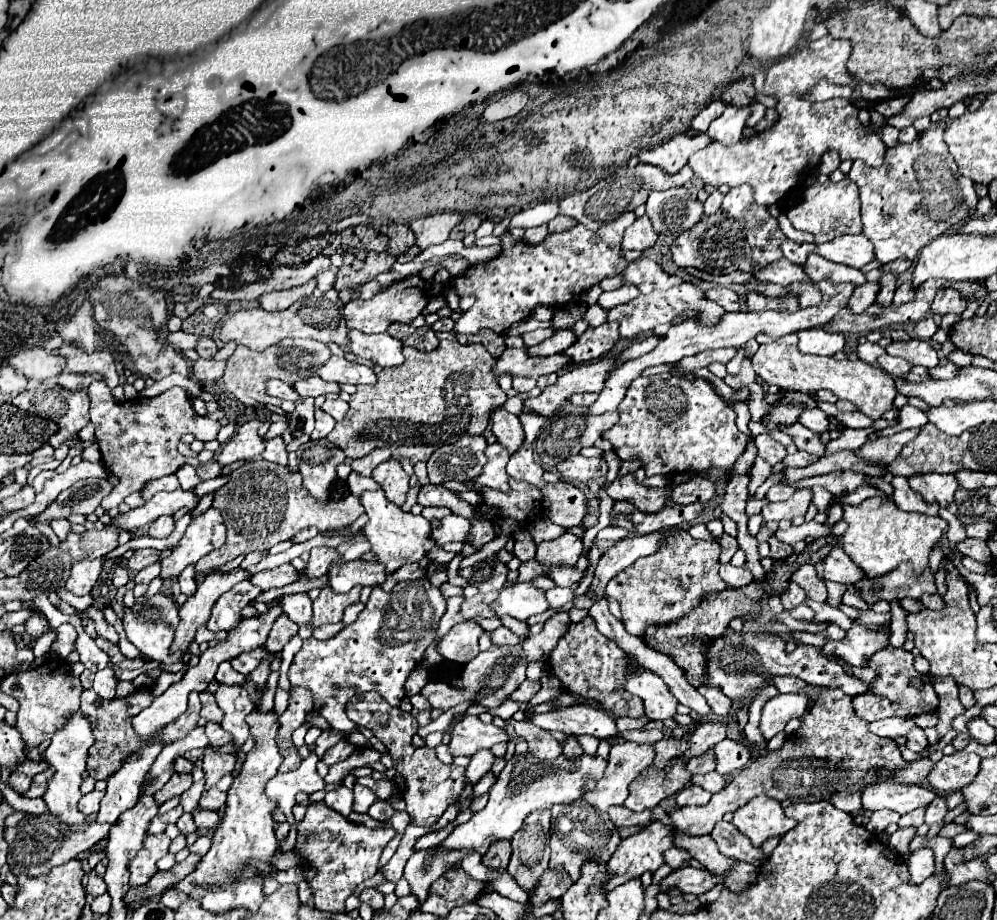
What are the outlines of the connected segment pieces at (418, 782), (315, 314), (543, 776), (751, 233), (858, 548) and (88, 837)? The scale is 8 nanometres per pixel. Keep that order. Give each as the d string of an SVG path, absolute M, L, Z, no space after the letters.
M365 692L357 694L347 702L345 708L347 716L359 724L365 726L367 730L373 732L375 738L379 738L389 756L393 758L393 768L397 770L397 776L405 778L405 788L401 792L401 800L407 804L407 812L411 823L417 826L432 826L443 815L449 804L455 804L465 788L465 768L461 766L447 766L443 764L433 748L413 748L411 736L415 736L419 724L415 716L403 712L401 708L389 706L377 692Z
M315 290L311 296L301 298L287 310L279 310L279 312L267 312L261 306L241 308L225 318L221 332L219 332L219 340L223 344L235 342L255 352L263 352L269 346L281 342L283 338L309 338L309 340L319 340L323 344L335 342L339 346L345 346L347 324L343 316L343 302L339 300L337 292L335 290L329 290L329 292Z
M515 752L515 756L507 762L507 766L497 776L497 782L489 790L489 804L481 812L477 812L469 822L457 826L445 838L445 842L441 846L459 850L459 848L477 848L487 838L491 838L493 842L503 840L503 838L505 840L513 838L513 834L521 828L527 814L531 814L533 810L545 810L545 808L551 808L553 804L569 804L569 802L575 802L577 798L581 798L581 788L589 780L603 778L607 760L603 760L601 756L583 754L581 762L577 762L577 770L571 772L571 768L573 768L573 762L569 764L561 756L555 762L541 762L539 758L535 758L529 752L525 752L525 754Z
M749 186L731 188L725 194L723 206L713 216L701 218L691 230L685 230L671 246L673 262L681 268L693 266L703 272L721 276L735 270L753 272L779 258L783 258L781 242L785 240L783 232L777 226L777 220L769 214L765 206L753 202L753 190Z
M875 496L863 500L857 506L845 504L843 506L843 520L849 524L845 534L841 536L841 548L851 556L857 566L861 566L867 578L883 576L895 570L903 562L911 562L917 572L927 568L929 552L933 546L939 544L941 536L947 530L947 522L939 516L903 512L897 504L889 498Z
M49 812L41 816L25 816L19 820L15 826L5 828L3 838L9 844L9 854L7 854L7 864L11 866L13 874L29 874L29 876L39 876L47 874L53 866L65 864L73 860L77 854L89 850L89 846L95 846L99 840L107 838L109 834L109 824L99 824L95 820L97 814L89 814L85 818L85 824L75 828L75 826L63 826L53 818Z

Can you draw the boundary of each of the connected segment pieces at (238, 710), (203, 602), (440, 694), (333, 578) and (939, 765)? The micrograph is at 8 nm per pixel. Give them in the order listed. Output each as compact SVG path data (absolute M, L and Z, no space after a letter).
M219 684L217 692L217 706L223 710L223 722L221 726L233 734L233 742L237 746L241 746L247 738L249 738L249 724L245 722L245 716L249 712L253 712L255 704L251 702L247 690L243 686L227 686L227 684Z
M235 568L227 574L219 574L219 572L209 574L205 578L205 582L199 584L197 592L179 608L181 624L177 626L175 640L173 640L173 646L171 646L171 654L175 654L175 652L187 654L189 644L195 640L197 628L203 626L209 620L211 608L217 602L217 598L221 594L225 594L227 590L231 590L237 582L249 580L249 578L251 578L251 574L241 570L241 568Z
M517 644L517 646L491 646L489 650L481 652L477 658L473 658L469 664L465 664L459 680L453 680L453 684L429 682L421 690L421 694L429 700L429 704L433 708L441 708L441 710L449 710L463 700L473 700L477 704L495 708L511 692L515 692L519 688L519 684L525 680L525 668L527 668L527 658L525 658L521 644Z
M343 558L337 560L329 570L329 586L335 592L349 592L353 586L379 586L385 582L385 568L379 562L365 562L353 560L345 562Z
M963 750L953 752L951 756L943 756L939 762L935 762L933 770L927 776L927 782L935 790L957 792L975 780L979 772L979 762L981 758L977 758L977 754L969 754Z

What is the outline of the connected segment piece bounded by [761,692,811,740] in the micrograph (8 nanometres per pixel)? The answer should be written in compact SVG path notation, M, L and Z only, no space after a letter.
M807 692L797 694L779 694L771 698L761 714L761 732L765 740L771 740L775 734L783 732L785 724L793 718L801 718L809 708L811 696Z

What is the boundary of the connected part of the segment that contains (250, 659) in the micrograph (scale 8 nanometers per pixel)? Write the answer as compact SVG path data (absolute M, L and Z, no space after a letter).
M257 648L257 650L249 652L249 654L241 654L241 656L233 658L231 664L233 664L233 668L235 668L237 672L241 672L241 674L251 674L251 672L259 666L259 662L261 662L263 658L273 660L273 654L265 652L263 648Z

